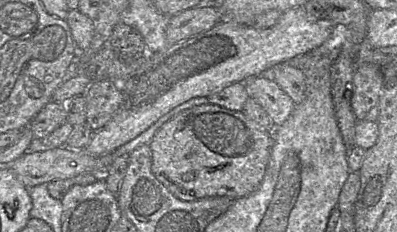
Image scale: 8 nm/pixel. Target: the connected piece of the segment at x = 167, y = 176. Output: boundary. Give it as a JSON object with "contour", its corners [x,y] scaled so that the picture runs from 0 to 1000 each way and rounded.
{"contour":[[[519,444],[461,474],[421,522],[378,612],[383,741],[441,849],[491,866],[572,845],[597,858],[655,802],[680,681],[683,565],[630,517],[612,478]]]}

